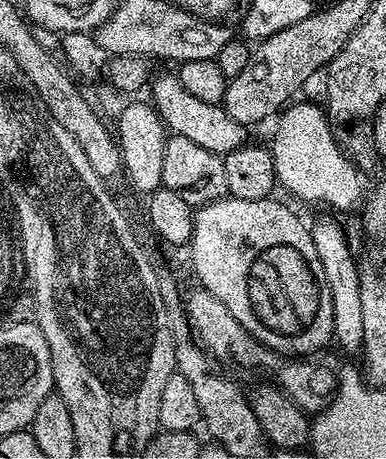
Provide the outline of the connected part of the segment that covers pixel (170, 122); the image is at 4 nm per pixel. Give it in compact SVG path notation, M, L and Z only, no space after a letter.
M177 74L155 75L148 92L154 95L152 103L158 111L158 117L173 135L189 138L191 142L196 142L196 146L204 146L204 150L212 150L221 157L247 143L247 125L233 120L222 104L200 102L200 98L188 94L188 90L184 90L184 82L180 82Z

